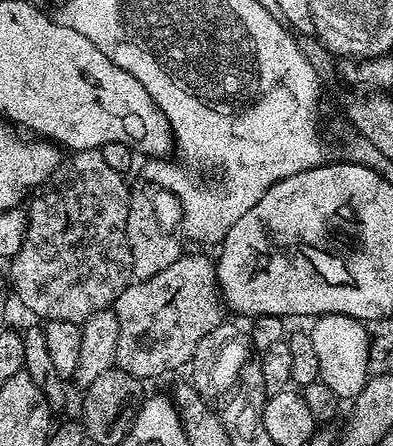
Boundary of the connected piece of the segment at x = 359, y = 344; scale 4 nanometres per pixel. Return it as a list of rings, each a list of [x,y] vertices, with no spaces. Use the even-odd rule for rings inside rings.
[[[322,315],[312,320],[313,328],[308,332],[315,345],[315,357],[319,357],[320,382],[331,389],[342,401],[352,401],[371,377],[369,370],[369,347],[371,332],[359,319],[346,315]]]

